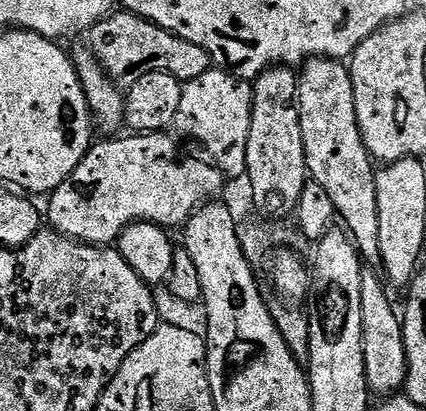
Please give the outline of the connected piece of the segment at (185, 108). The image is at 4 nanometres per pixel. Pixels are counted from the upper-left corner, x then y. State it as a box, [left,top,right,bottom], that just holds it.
[175,66,252,177]

